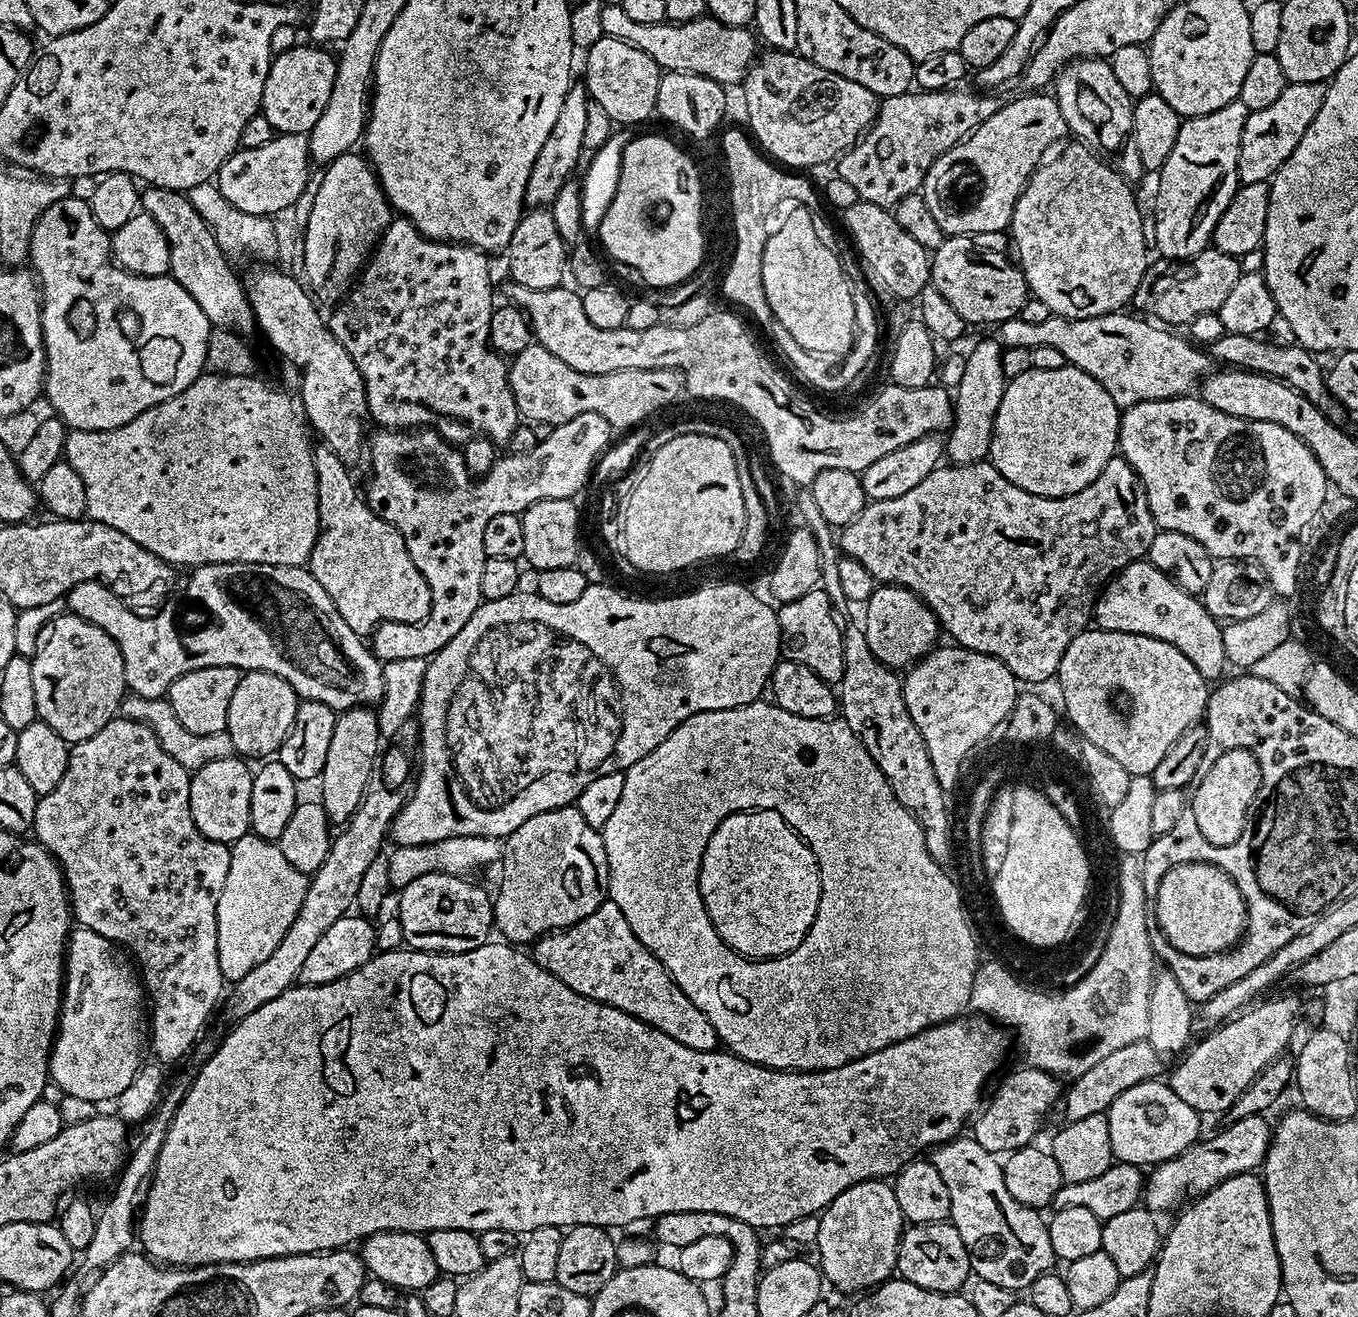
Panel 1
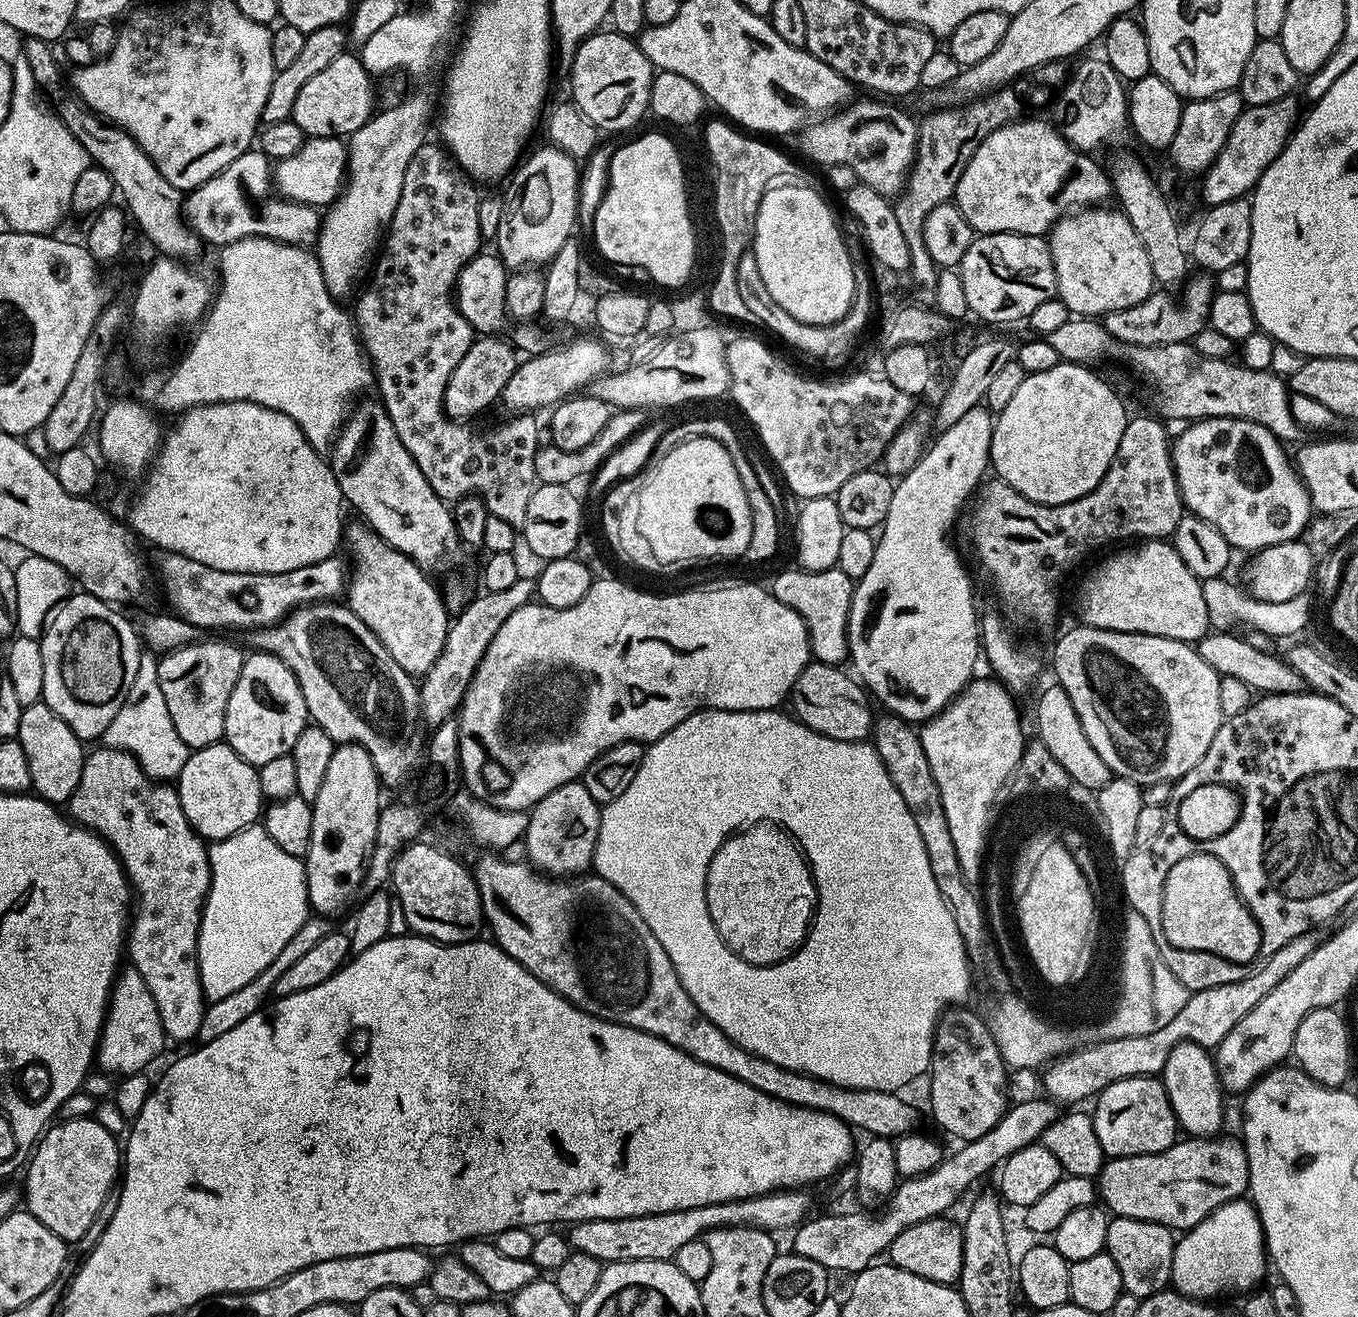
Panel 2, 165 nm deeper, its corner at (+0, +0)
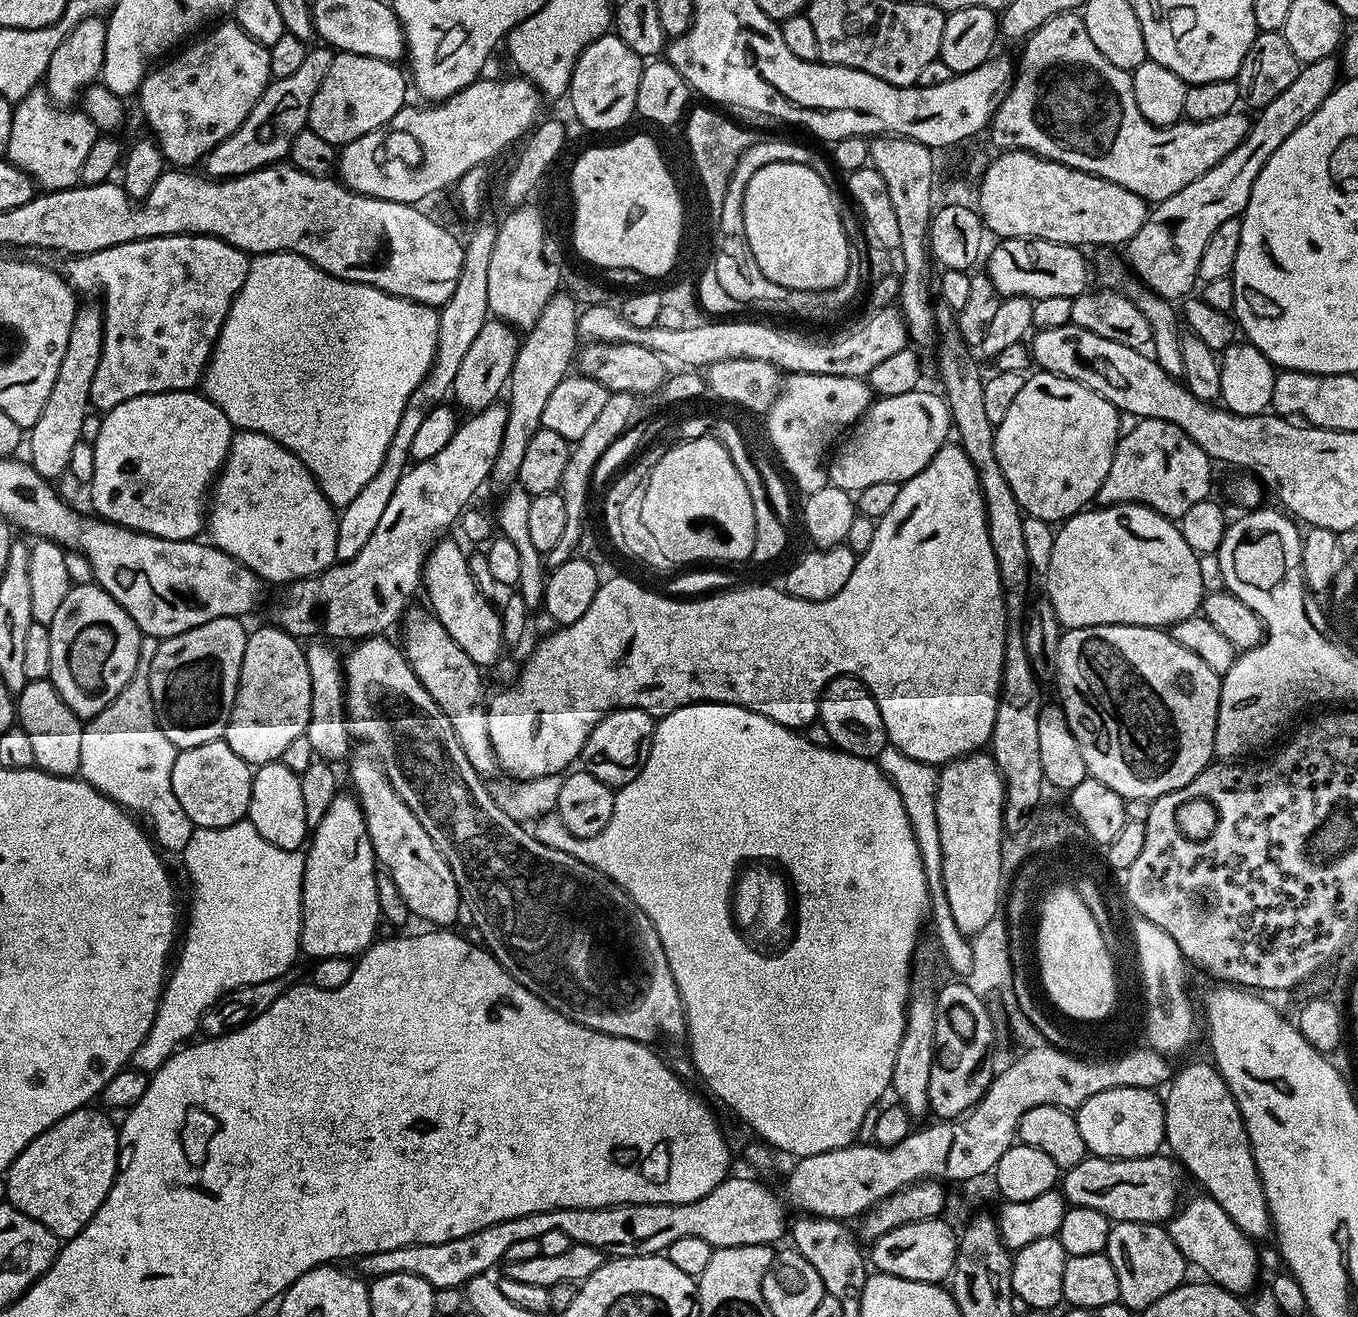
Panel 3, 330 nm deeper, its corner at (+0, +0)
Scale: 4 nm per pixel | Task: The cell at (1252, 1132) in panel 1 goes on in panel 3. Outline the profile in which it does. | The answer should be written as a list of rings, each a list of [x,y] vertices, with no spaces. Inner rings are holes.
[[[1168,1154],[1143,1156],[1133,1160],[1113,1160],[1107,1156],[1089,1155],[1078,1162],[1078,1166],[1063,1173],[1062,1191],[1069,1205],[1098,1210],[1106,1214],[1109,1221],[1163,1225],[1176,1215],[1181,1203],[1180,1174],[1181,1165]]]

